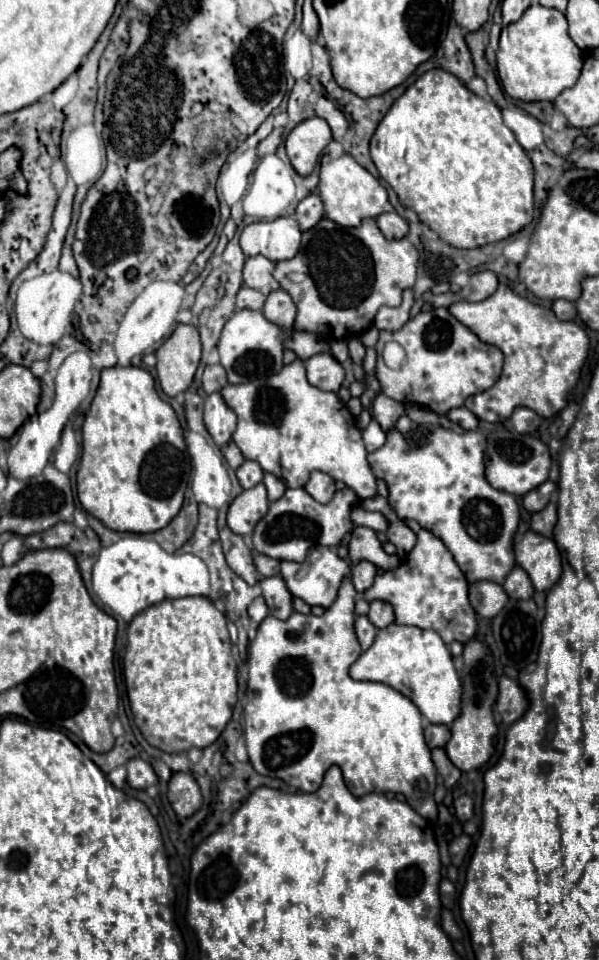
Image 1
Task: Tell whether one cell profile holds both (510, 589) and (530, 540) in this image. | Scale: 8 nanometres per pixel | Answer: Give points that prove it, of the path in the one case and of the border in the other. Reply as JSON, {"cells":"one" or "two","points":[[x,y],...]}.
{"cells":"two","points":[[516,564],[519,564],[529,574],[529,577],[533,582],[533,587],[535,587],[536,591]]}

